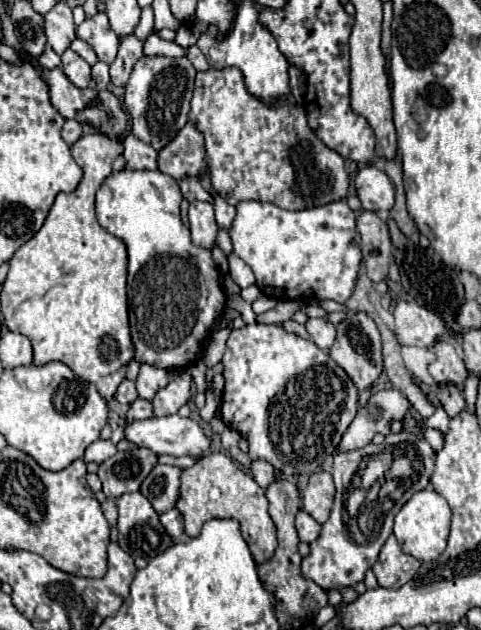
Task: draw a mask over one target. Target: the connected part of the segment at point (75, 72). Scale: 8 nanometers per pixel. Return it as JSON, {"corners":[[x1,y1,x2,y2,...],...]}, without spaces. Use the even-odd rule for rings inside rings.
{"corners":[[70,48,62,54,62,70,74,86,88,88,88,84,90,84,90,64]]}

